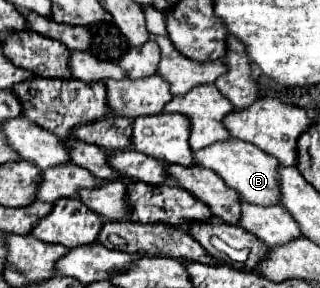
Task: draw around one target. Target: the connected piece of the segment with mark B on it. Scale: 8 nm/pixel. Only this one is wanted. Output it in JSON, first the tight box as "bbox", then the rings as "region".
{"bbox":[195,138,281,206],"region":[[[231,138],[227,142],[213,144],[211,148],[203,148],[203,152],[195,152],[195,162],[215,170],[229,188],[235,188],[241,198],[249,204],[257,206],[275,206],[281,202],[281,192],[279,192],[279,160],[261,148],[241,142],[237,138]]]}

